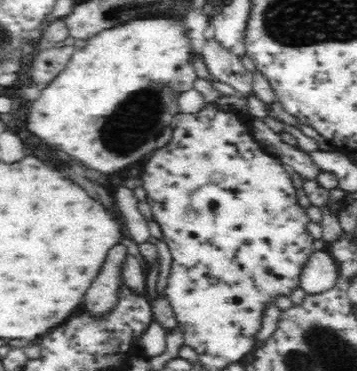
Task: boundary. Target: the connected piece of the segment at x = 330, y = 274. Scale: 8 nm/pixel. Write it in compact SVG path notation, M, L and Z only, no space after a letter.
M313 251L307 263L303 264L300 275L300 288L306 294L319 294L335 286L338 268L329 252Z

